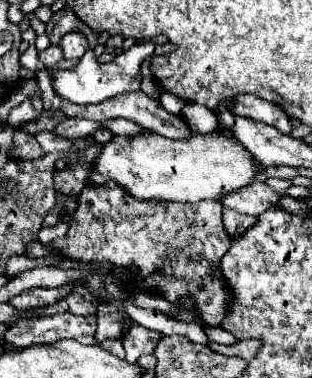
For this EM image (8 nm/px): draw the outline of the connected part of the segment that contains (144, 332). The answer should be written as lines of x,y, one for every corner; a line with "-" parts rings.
132,322
126,336
124,336
124,340
122,340
124,350
126,350
126,360
136,362
142,354
154,352
160,336
162,336
160,332
148,330
148,328
140,326
138,322

